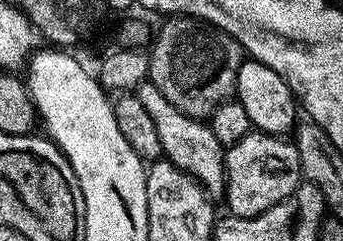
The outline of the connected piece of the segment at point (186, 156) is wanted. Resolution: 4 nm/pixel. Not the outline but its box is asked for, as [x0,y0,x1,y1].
[137,80,225,191]

